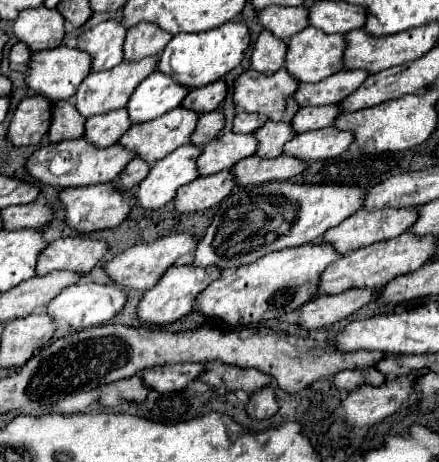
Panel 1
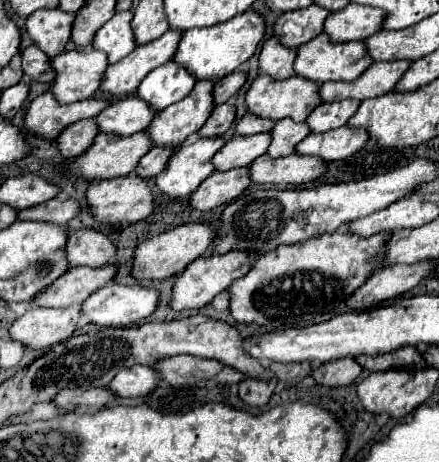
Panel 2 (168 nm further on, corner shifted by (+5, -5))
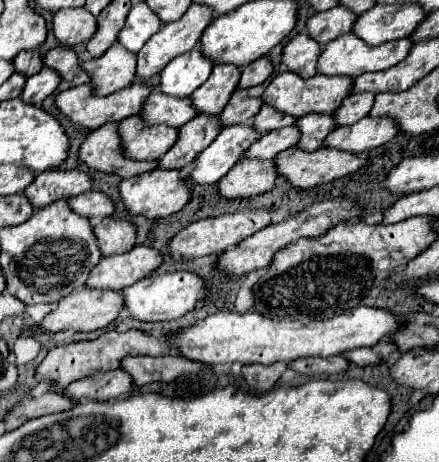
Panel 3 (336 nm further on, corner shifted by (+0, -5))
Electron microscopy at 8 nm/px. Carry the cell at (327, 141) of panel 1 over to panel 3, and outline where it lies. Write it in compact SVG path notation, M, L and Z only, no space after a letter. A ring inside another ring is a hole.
M362 118L352 126L342 126L332 130L324 140L324 148L336 148L350 154L368 152L392 140L398 134L396 122L392 118Z

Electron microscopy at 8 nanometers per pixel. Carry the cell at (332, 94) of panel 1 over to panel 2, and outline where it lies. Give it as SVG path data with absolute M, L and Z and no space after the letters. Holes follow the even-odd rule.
M409 60L399 62L375 62L367 72L363 72L357 80L351 82L327 82L319 88L323 102L335 102L343 98L377 98L395 88L395 84L403 78L407 68L411 66Z

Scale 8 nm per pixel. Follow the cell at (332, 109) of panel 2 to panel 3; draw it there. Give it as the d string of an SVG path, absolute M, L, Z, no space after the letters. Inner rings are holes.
M362 92L362 94L350 94L344 98L344 102L338 106L338 110L332 114L336 118L336 126L350 126L364 116L368 116L370 108L374 104L374 94L372 92Z

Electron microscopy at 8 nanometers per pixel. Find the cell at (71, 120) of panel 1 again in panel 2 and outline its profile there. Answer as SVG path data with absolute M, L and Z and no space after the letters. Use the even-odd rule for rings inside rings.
M83 120L71 124L67 130L63 130L63 136L59 136L59 150L65 158L77 158L87 152L87 148L93 144L99 128L95 120Z

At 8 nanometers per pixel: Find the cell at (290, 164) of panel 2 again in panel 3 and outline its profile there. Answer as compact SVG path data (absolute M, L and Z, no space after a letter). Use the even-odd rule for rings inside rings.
M294 146L280 152L274 162L278 166L278 174L284 176L292 186L314 188L356 172L360 166L366 164L366 158L334 148L304 152Z

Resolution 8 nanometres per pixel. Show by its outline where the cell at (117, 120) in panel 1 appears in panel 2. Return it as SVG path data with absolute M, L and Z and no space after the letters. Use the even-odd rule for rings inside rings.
M127 96L105 108L95 120L101 132L115 132L119 136L131 136L145 130L153 118L155 110L139 96Z

